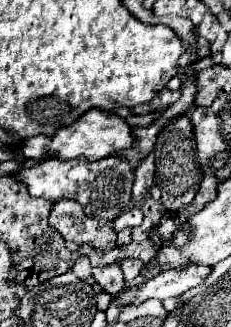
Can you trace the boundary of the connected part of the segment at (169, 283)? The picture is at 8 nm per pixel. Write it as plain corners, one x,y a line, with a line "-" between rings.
192,264
184,272
166,270
154,278
150,278
148,282
144,282
142,286
124,288
120,292
120,302
130,306
130,304
142,304
153,298
161,302
168,298
176,298
190,288
204,284
204,280
210,276
210,272
212,272
212,268
196,266
196,264

